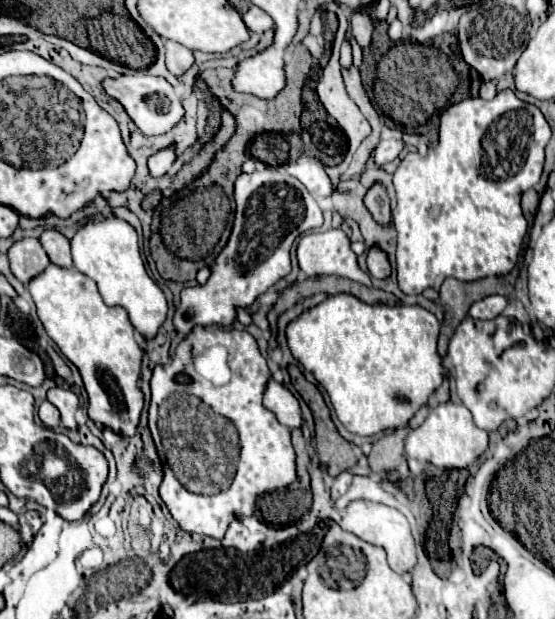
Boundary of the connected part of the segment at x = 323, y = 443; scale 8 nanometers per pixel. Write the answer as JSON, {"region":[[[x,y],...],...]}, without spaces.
{"region":[[[289,366],[289,374],[291,374],[295,390],[301,394],[301,398],[307,402],[307,406],[311,408],[315,416],[315,446],[317,446],[321,462],[353,462],[355,466],[361,460],[363,452],[361,448],[357,448],[355,444],[339,436],[331,420],[329,408],[321,392],[317,390],[317,386],[305,380],[305,376],[301,374],[297,366]]]}

